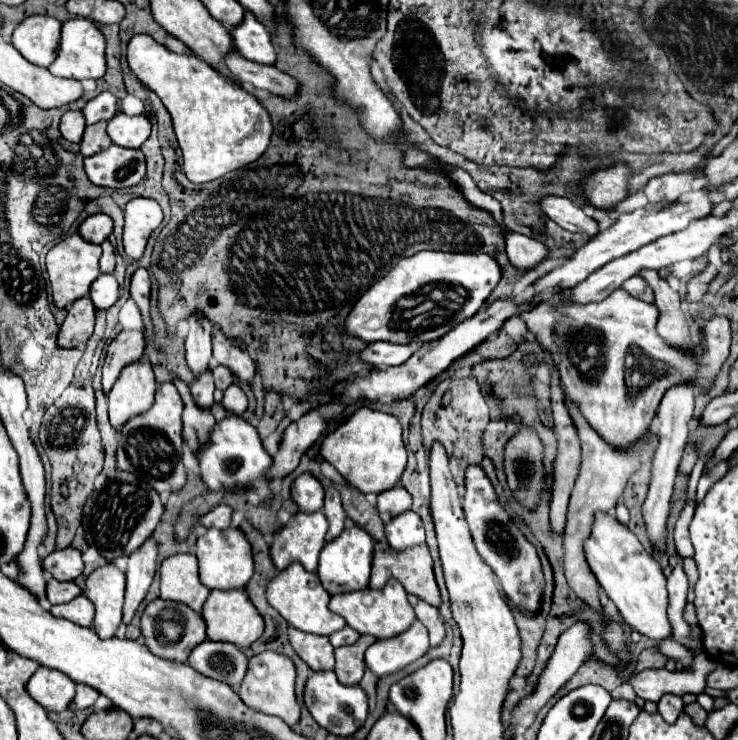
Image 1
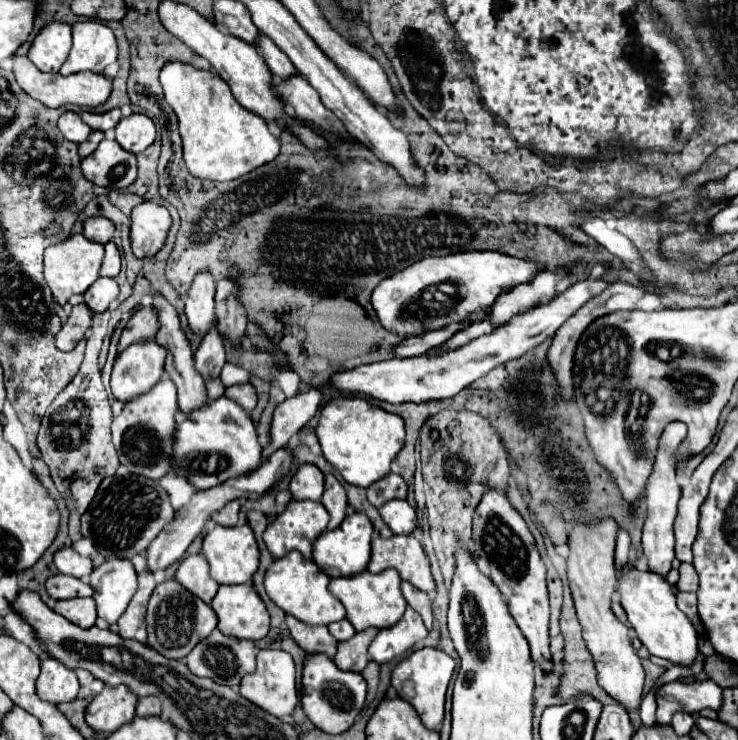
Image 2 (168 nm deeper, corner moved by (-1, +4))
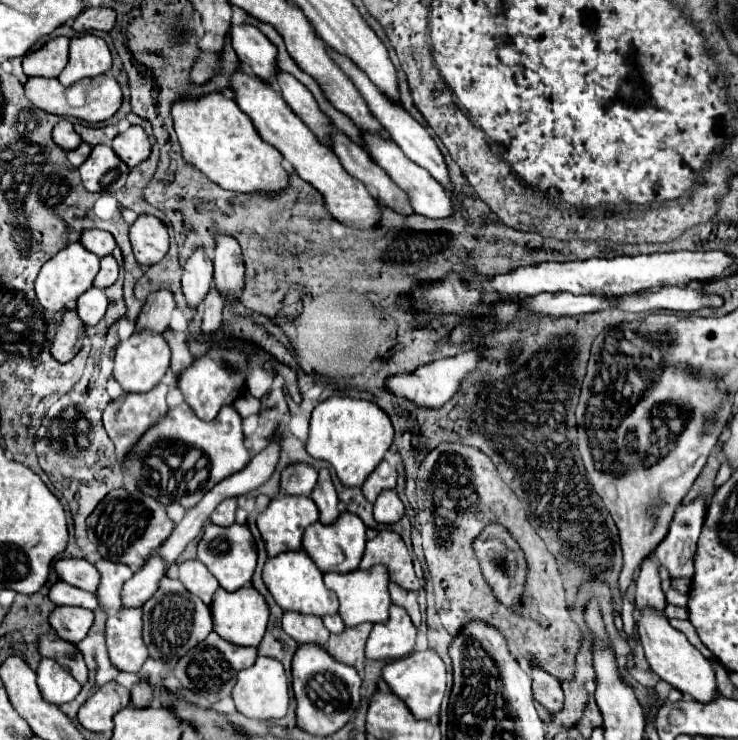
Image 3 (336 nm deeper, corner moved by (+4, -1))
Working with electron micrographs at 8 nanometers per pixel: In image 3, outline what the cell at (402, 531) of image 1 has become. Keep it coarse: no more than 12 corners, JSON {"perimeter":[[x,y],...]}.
{"perimeter":[[386,489],[374,501],[374,519],[392,525],[404,515],[396,489]]}

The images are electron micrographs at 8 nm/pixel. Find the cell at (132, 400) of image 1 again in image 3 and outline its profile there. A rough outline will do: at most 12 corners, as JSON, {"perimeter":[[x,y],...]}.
{"perimeter":[[134,331],[116,349],[114,379],[144,393],[170,367],[164,335]]}

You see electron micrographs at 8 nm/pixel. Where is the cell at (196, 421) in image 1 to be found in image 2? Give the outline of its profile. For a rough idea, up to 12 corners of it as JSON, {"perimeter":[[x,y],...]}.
{"perimeter":[[151,294],[167,350],[165,372],[179,392],[183,414],[207,404],[203,378],[195,370],[189,340],[175,308]]}

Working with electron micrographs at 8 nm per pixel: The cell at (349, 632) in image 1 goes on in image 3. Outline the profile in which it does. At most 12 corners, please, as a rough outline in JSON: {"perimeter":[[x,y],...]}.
{"perimeter":[[340,615],[322,617],[324,627],[330,633],[344,629]]}

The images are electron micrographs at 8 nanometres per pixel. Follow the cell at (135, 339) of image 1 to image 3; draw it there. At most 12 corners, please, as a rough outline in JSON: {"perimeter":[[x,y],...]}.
{"perimeter":[[150,293],[136,329],[162,333],[170,325],[174,295]]}

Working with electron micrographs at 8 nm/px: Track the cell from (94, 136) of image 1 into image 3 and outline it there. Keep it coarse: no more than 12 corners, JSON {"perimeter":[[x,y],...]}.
{"perimeter":[[80,143],[78,149],[68,153],[68,161],[74,167],[86,161],[92,147]]}

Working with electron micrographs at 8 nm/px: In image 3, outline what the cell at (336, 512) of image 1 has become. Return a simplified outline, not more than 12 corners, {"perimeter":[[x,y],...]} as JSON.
{"perimeter":[[326,467],[310,497],[318,505],[320,523],[338,519],[338,495]]}

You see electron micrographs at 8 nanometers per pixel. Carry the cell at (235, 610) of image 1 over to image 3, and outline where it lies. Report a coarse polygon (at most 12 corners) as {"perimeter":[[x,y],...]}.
{"perimeter":[[252,585],[214,593],[214,631],[234,645],[256,645],[268,605]]}

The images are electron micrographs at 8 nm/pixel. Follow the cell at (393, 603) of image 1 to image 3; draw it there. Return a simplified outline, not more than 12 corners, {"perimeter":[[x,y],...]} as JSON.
{"perimeter":[[388,569],[326,573],[344,625],[388,619]]}

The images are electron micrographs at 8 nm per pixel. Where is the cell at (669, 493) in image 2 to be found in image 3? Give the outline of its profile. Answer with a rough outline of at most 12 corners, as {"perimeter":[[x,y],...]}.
{"perimeter":[[648,557],[636,579],[636,607],[664,615],[658,563]]}

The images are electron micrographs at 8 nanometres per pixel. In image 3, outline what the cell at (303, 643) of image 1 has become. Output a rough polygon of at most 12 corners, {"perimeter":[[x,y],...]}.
{"perimeter":[[284,613],[282,627],[300,645],[326,647],[320,617]]}

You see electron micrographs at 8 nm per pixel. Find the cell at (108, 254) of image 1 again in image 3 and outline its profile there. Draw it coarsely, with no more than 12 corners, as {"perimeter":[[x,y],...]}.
{"perimeter":[[112,255],[100,259],[94,287],[106,289],[118,279]]}

